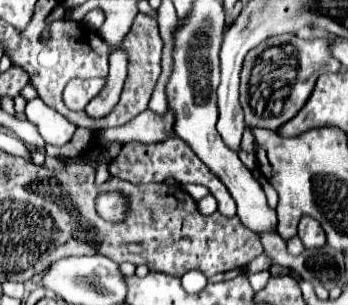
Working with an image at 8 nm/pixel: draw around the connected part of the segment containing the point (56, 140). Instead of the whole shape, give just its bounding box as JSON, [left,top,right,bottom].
[24,97,76,145]

